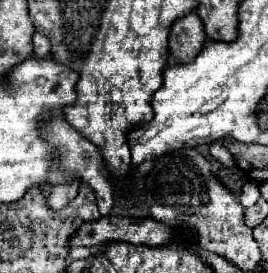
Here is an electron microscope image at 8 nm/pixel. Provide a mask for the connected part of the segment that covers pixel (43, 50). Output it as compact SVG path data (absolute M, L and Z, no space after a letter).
M39 34L33 36L33 56L35 58L47 58L49 56L49 40L41 38Z

